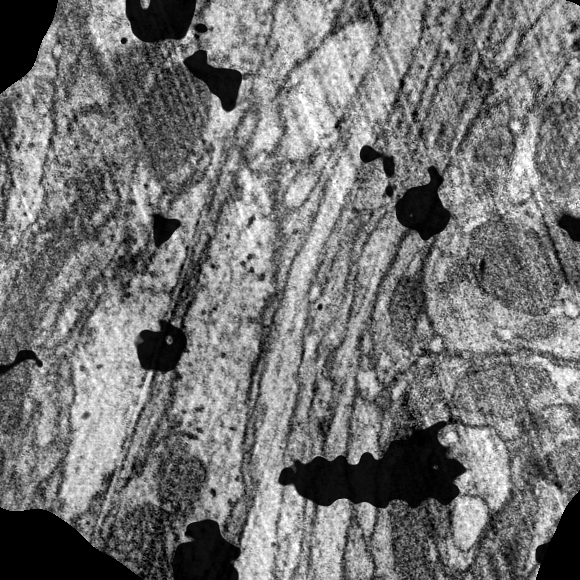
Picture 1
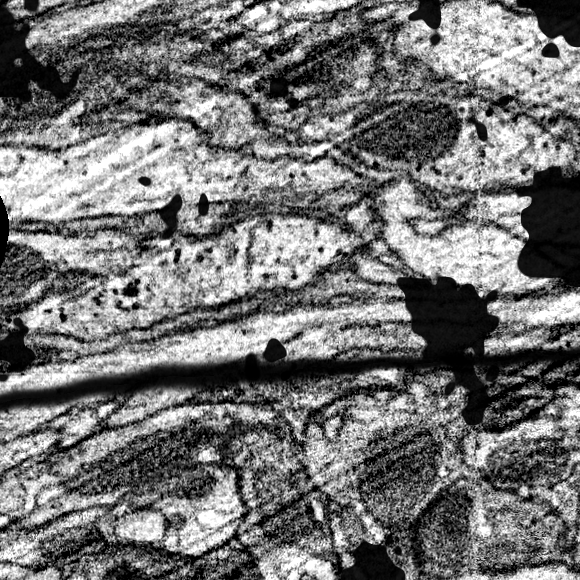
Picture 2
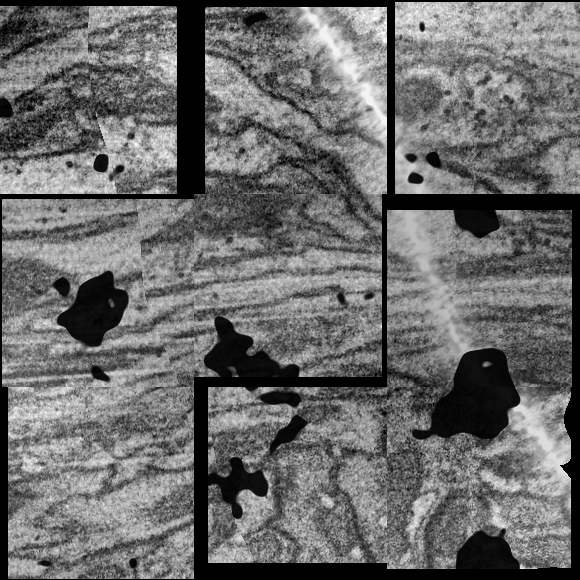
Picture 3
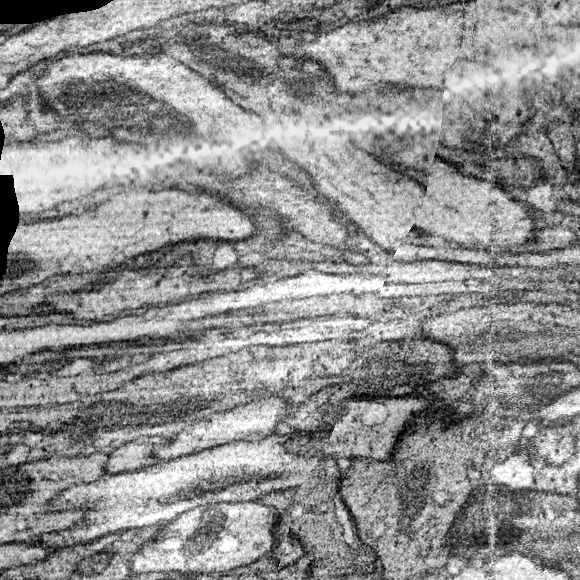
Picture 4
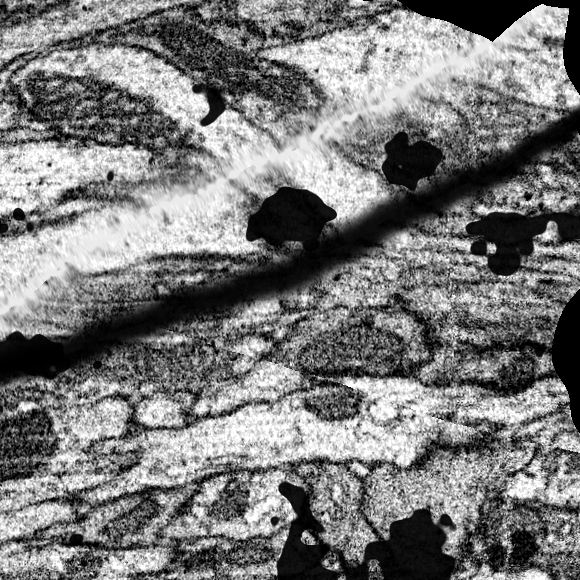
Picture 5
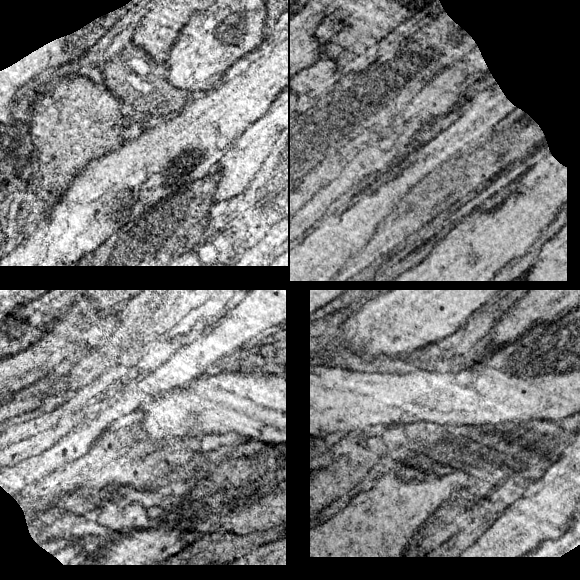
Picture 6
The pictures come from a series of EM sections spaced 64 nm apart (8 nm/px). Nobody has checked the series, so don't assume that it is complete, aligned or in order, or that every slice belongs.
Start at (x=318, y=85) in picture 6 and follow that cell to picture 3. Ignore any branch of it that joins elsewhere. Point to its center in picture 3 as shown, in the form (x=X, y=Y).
(x=131, y=469)

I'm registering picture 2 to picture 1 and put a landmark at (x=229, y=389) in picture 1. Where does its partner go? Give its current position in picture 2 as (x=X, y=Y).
(x=178, y=300)

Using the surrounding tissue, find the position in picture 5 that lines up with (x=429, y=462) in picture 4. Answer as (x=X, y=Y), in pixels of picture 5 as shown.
(x=443, y=470)

